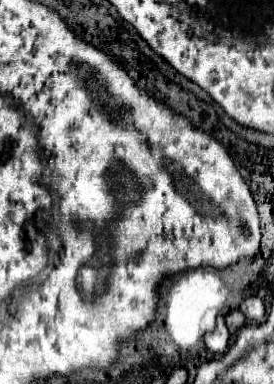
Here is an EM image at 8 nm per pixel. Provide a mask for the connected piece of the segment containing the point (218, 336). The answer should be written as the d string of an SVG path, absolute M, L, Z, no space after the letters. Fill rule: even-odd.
M222 316L216 318L216 328L204 336L208 350L214 354L224 354L228 348L228 336L230 334L228 334L228 328L224 324L224 318Z

